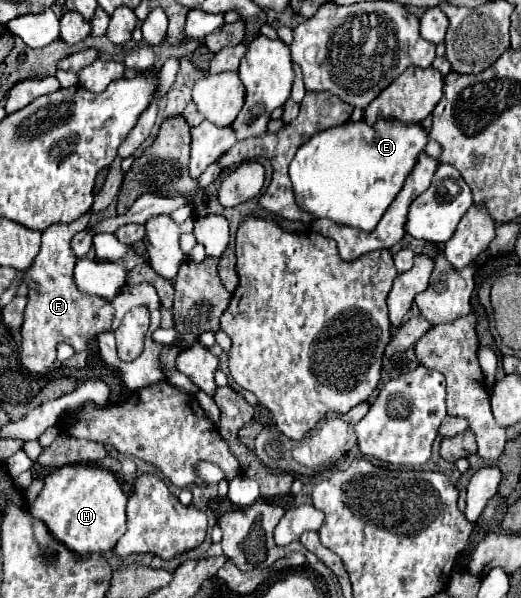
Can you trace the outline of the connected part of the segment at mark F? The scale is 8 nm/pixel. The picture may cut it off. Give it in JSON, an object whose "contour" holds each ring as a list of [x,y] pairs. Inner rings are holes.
{"contour":[[[84,214],[82,218],[78,218],[76,222],[70,224],[52,224],[50,228],[46,228],[42,232],[42,250],[40,254],[34,258],[28,274],[26,274],[26,282],[30,286],[28,290],[28,304],[24,310],[24,324],[22,324],[22,366],[34,374],[44,374],[56,360],[56,346],[60,342],[70,344],[76,352],[86,350],[88,342],[94,340],[98,334],[110,330],[112,318],[114,318],[114,308],[110,306],[110,302],[106,302],[104,298],[94,298],[92,294],[80,294],[80,290],[74,286],[74,266],[76,266],[76,256],[70,248],[70,240],[76,232],[84,230],[88,226],[88,214]]]}

